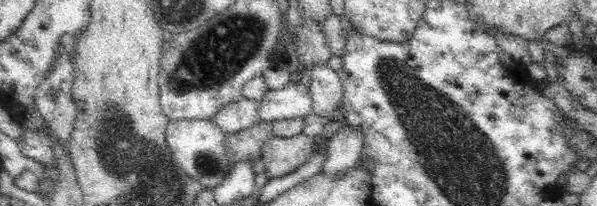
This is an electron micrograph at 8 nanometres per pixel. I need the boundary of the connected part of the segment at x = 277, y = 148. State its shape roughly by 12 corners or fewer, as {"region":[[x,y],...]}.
{"region":[[313,136],[268,137],[262,145],[266,175],[282,177],[315,150]]}

